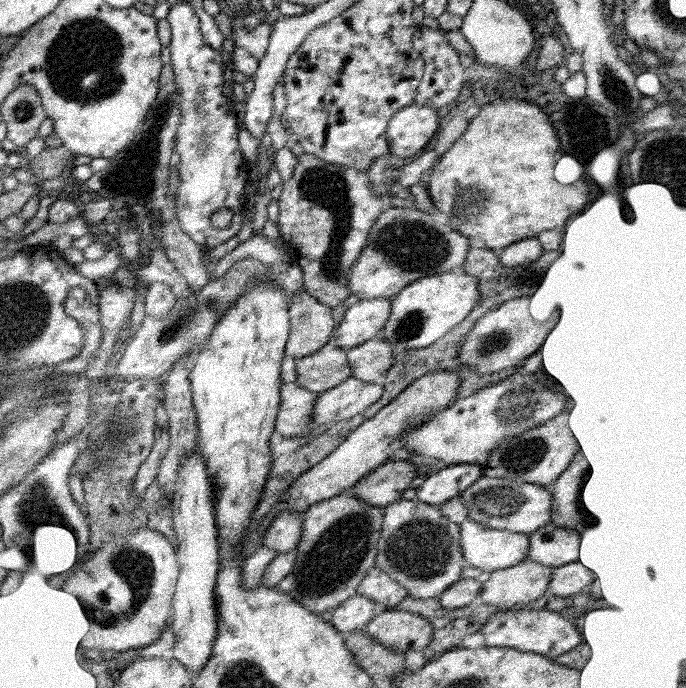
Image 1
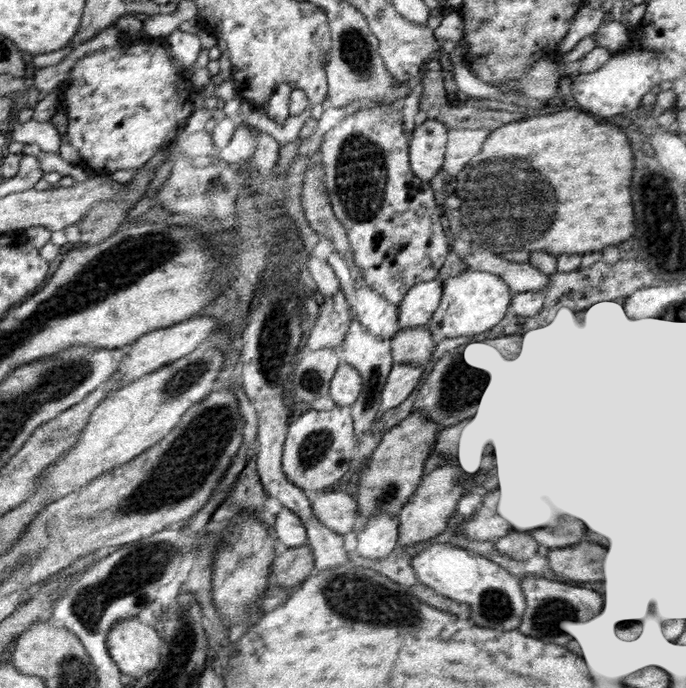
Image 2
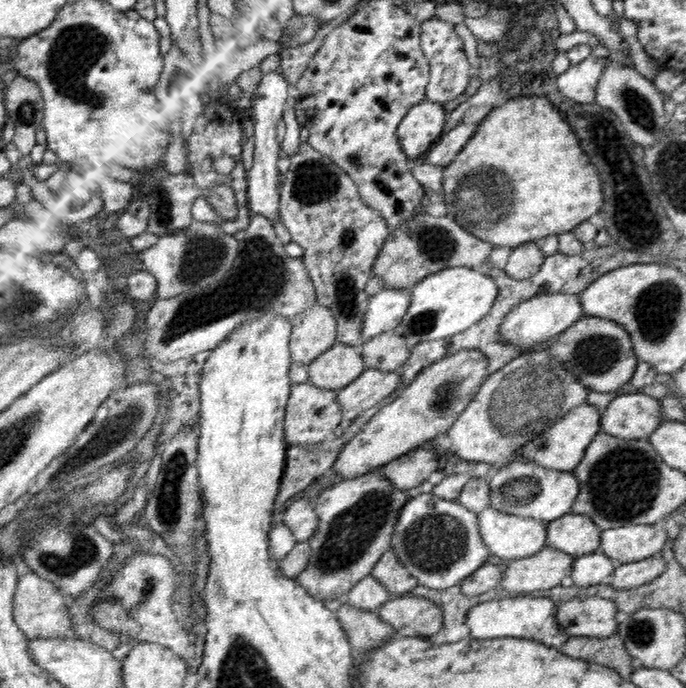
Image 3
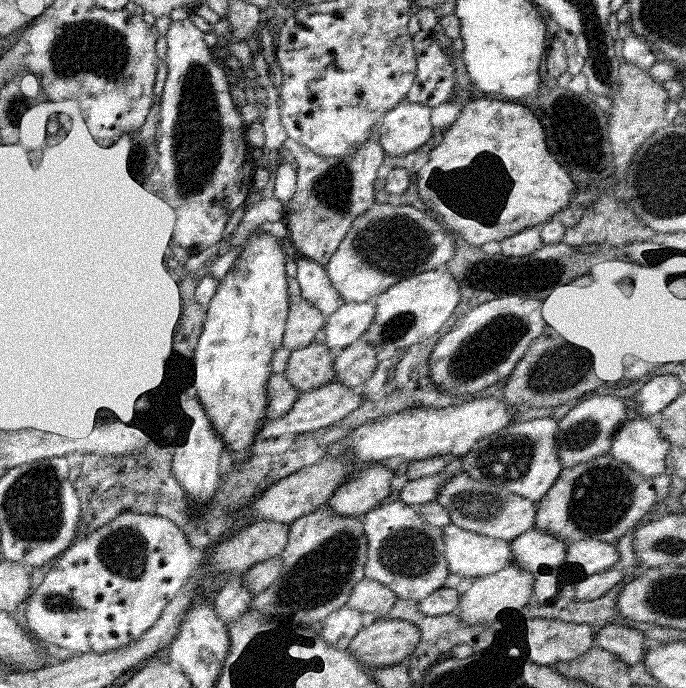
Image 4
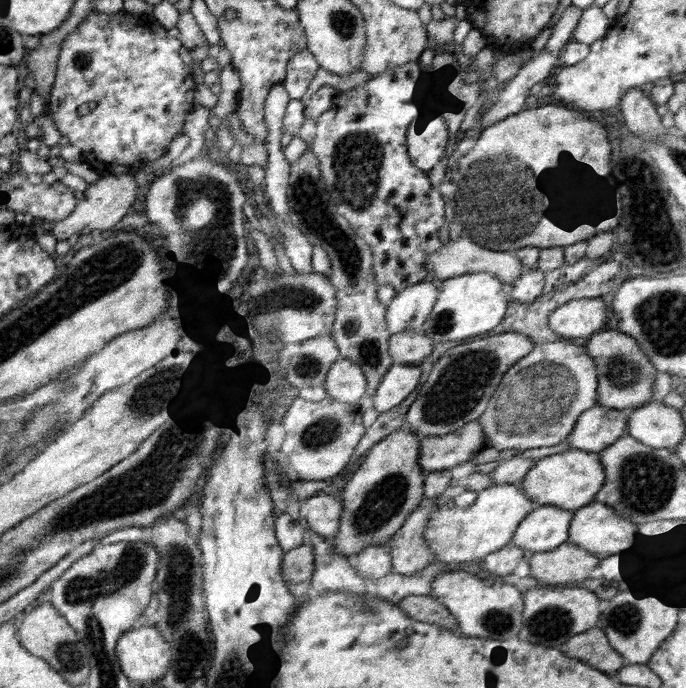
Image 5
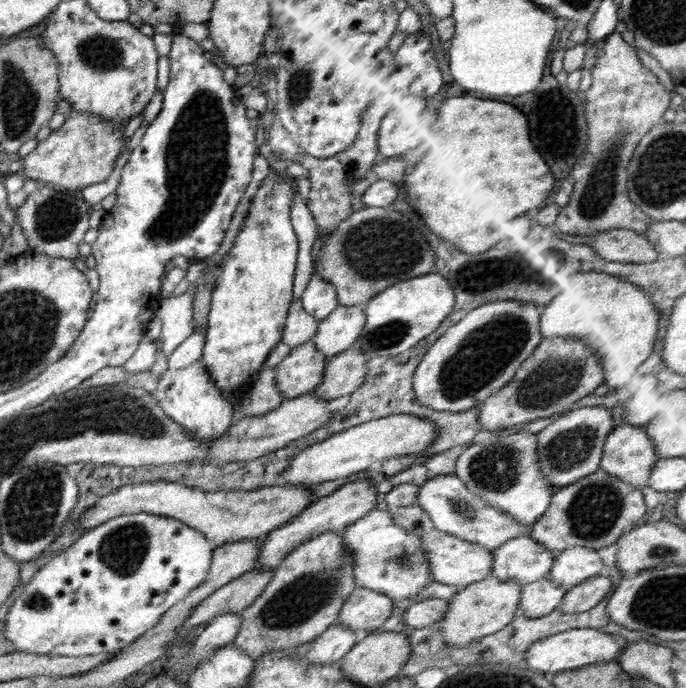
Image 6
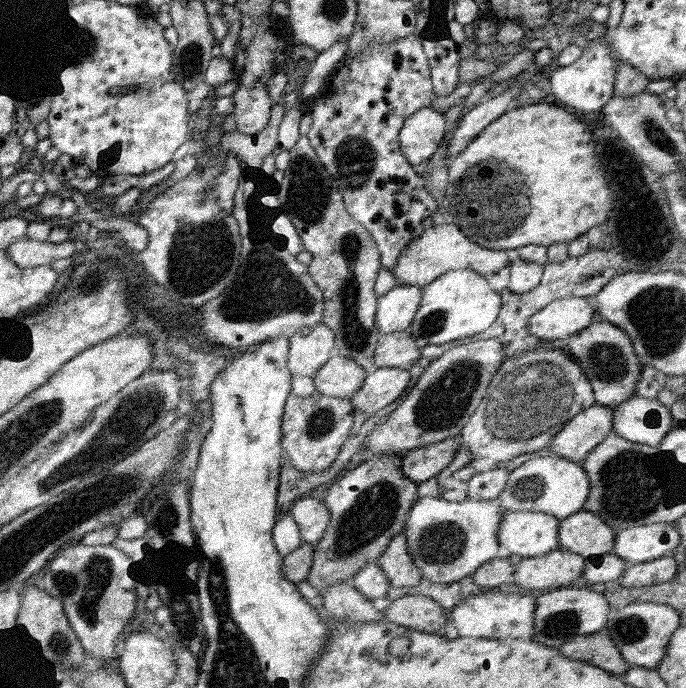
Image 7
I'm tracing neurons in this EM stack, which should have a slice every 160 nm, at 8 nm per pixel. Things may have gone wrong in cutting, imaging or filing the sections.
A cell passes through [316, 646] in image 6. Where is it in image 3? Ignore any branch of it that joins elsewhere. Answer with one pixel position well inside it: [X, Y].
[371, 595]

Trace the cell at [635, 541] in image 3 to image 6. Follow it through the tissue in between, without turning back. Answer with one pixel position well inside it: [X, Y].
[575, 565]

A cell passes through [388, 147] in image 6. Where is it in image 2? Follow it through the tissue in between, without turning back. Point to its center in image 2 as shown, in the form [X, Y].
[428, 141]

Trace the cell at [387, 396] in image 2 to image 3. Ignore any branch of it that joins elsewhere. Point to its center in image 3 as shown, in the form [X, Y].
[371, 390]

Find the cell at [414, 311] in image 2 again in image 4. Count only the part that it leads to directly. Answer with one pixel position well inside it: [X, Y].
[349, 324]

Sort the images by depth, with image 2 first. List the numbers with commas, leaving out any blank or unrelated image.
2, 5, 7, 3, 1, 4, 6

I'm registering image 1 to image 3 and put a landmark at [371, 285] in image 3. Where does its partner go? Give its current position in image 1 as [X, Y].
[367, 289]

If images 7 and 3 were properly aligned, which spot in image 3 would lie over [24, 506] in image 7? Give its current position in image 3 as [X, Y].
[28, 502]

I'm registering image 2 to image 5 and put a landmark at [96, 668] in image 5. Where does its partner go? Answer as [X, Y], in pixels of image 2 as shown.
[92, 674]

